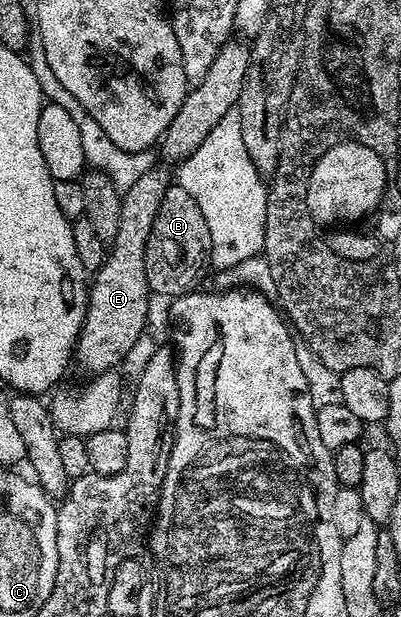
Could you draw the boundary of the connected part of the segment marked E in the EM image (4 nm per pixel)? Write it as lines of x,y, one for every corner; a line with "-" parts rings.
150,168
147,172
139,171
134,176
132,186
128,186
121,193
120,230
117,231
116,240
108,247
106,260
98,272
93,273
92,283
88,288
86,297
86,317
78,335
76,345
76,360
90,371
90,374
106,374
113,366
121,365
122,358
135,345
142,331
146,330
148,318
148,300
150,283
146,273
146,247
148,238
152,234
152,222
156,222
156,210
160,210
160,202
164,202
164,194
170,189
172,172
166,168

